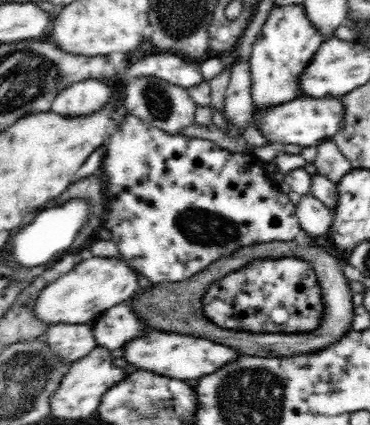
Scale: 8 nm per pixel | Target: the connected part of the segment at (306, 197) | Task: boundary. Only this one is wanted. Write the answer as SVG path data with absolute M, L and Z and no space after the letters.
M313 193L301 195L296 204L296 215L302 230L312 236L324 236L333 222L330 208Z

